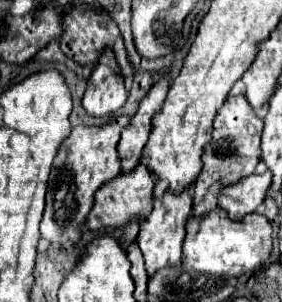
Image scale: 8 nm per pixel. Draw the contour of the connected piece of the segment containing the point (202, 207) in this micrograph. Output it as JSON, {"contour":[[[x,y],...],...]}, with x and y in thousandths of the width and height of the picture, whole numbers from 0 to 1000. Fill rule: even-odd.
{"contour":[[[848,315],[812,328],[770,374],[755,401],[755,440],[748,467],[727,487],[720,507],[720,560],[699,599],[684,606],[684,712],[727,712],[748,692],[770,692],[770,619],[798,619],[812,606],[840,606],[862,579],[904,573],[904,553],[926,526],[926,434],[933,434],[933,394],[904,381],[904,368],[883,354],[883,334]]]}

